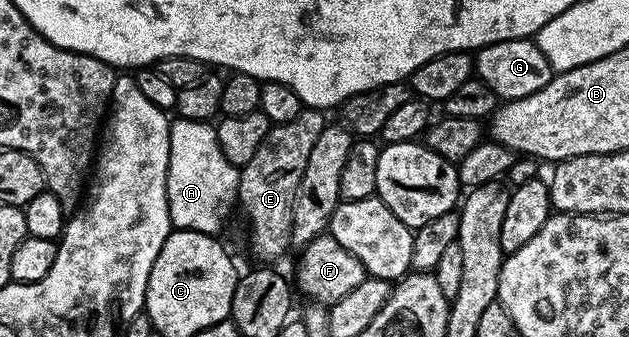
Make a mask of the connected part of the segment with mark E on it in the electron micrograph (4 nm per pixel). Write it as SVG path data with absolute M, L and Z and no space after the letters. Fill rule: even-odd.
M304 107L297 119L272 125L269 135L265 135L265 143L257 147L253 159L249 159L249 163L239 169L237 205L243 208L243 213L247 216L251 249L263 260L260 262L274 262L271 261L274 257L279 257L286 249L292 248L291 224L297 187L301 183L301 175L305 175L309 151L313 151L313 143L317 143L321 131L329 123L328 118L323 117L326 117L324 110Z

